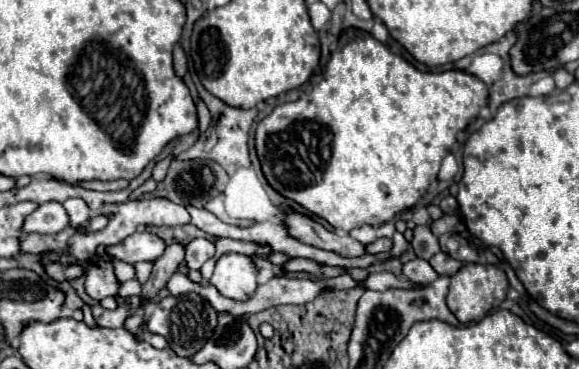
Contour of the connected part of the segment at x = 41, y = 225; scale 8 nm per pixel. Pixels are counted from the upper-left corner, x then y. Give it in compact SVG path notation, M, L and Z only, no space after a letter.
M44 203L24 221L22 229L26 233L60 233L68 223L68 213L60 203Z

